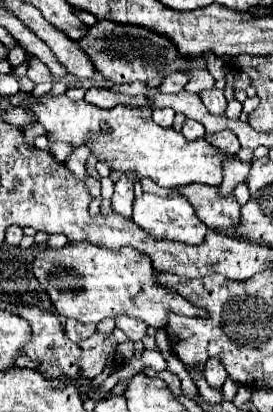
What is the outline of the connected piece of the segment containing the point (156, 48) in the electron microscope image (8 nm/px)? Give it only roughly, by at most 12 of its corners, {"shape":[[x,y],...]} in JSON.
{"shape":[[99,21],[79,41],[113,83],[147,81],[185,61],[167,37]]}

